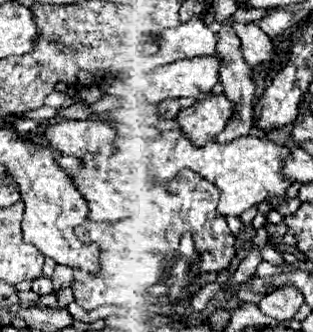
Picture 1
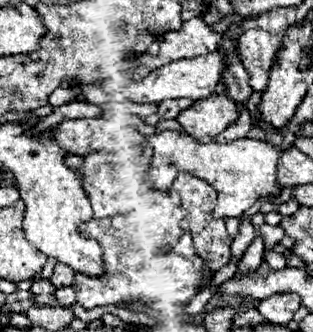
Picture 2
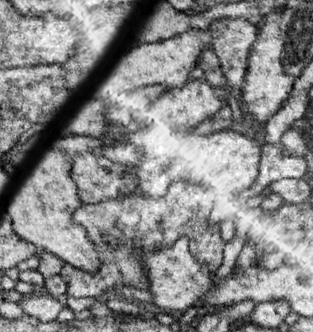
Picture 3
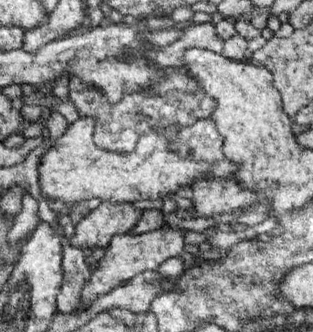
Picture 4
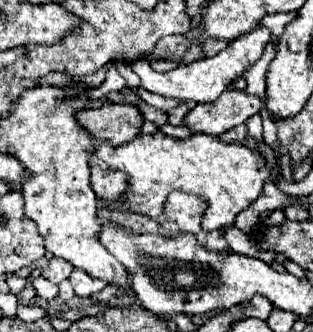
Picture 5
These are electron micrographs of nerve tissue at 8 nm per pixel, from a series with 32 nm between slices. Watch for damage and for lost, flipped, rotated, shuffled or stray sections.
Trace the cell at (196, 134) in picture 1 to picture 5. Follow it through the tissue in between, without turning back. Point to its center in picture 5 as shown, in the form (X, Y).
(236, 107)

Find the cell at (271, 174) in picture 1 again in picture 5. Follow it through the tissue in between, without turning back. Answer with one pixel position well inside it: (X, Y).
(229, 177)

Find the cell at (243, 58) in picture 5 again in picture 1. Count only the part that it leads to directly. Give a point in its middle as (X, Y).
(188, 78)

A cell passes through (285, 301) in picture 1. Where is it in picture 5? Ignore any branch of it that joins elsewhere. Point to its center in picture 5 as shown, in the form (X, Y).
(281, 323)

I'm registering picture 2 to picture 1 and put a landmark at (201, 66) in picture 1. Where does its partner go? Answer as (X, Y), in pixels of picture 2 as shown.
(200, 67)

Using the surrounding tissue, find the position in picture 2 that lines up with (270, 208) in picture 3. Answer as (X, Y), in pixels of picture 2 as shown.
(289, 214)

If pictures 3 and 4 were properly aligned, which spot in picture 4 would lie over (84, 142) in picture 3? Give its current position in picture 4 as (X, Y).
(214, 172)

